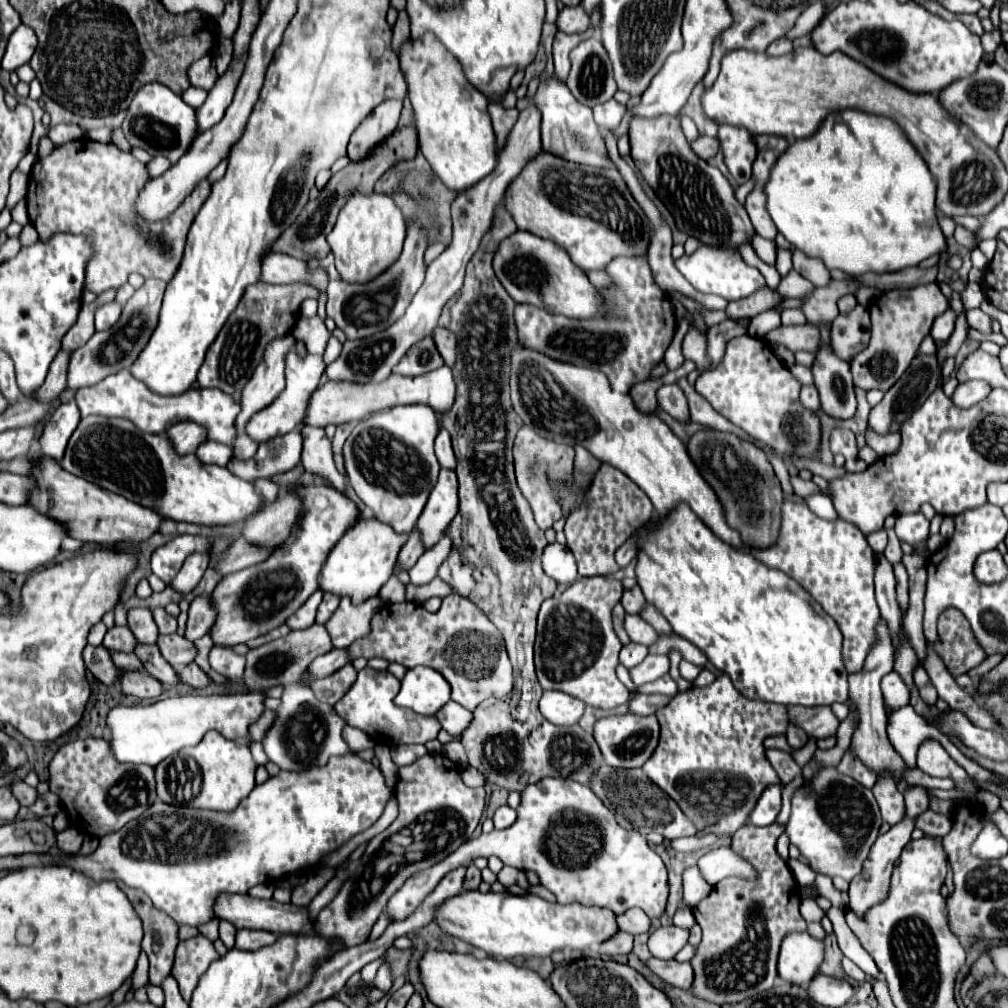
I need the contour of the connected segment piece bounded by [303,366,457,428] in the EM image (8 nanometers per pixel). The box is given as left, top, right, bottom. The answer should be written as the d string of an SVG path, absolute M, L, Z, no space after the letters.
M441 366L435 372L415 376L415 378L391 374L391 378L387 378L387 382L381 382L379 386L339 386L337 382L327 382L311 394L305 416L303 416L303 424L315 426L315 428L325 428L329 424L339 426L349 420L361 420L369 412L393 408L399 404L427 404L435 412L443 414L443 412L451 410L451 406L455 402L455 388L457 386L455 386L449 366Z

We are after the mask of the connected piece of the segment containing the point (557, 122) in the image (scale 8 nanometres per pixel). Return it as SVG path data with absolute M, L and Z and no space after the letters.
M555 74L541 80L537 92L533 96L525 96L517 102L517 110L535 106L541 112L541 138L543 138L543 150L549 154L555 154L559 158L571 160L571 162L583 162L591 166L613 166L611 160L599 158L595 150L603 146L603 136L599 134L599 128L593 122L593 114L589 106L583 106L577 102L577 98L567 90L565 82L559 80Z

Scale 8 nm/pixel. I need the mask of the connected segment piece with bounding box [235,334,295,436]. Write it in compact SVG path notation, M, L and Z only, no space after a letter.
M287 334L283 338L277 338L271 346L267 346L265 362L259 364L251 382L247 382L247 386L243 388L239 402L241 412L235 420L235 430L237 430L235 436L245 434L245 426L249 418L255 412L263 410L265 406L269 406L269 402L275 400L275 394L283 390L283 354L287 354L287 346L291 346L291 338L295 336Z

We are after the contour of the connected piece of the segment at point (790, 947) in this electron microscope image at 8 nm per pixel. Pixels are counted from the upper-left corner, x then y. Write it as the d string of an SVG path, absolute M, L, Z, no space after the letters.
M807 930L789 932L783 938L779 952L779 976L791 984L807 986L815 974L819 974L819 966L825 958L823 940L813 938Z

